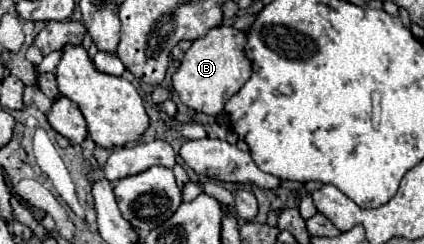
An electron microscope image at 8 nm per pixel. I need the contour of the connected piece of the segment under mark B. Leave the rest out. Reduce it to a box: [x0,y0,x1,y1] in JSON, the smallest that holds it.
[173,25,251,115]

